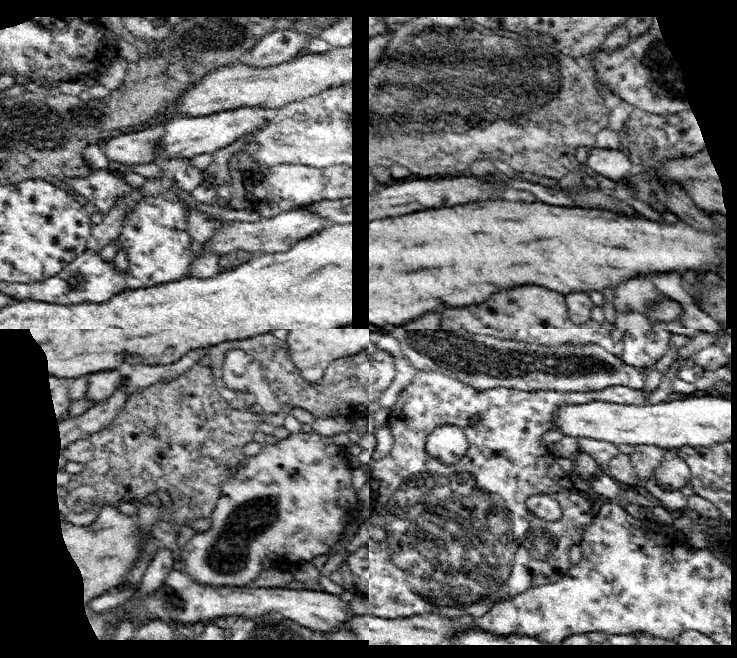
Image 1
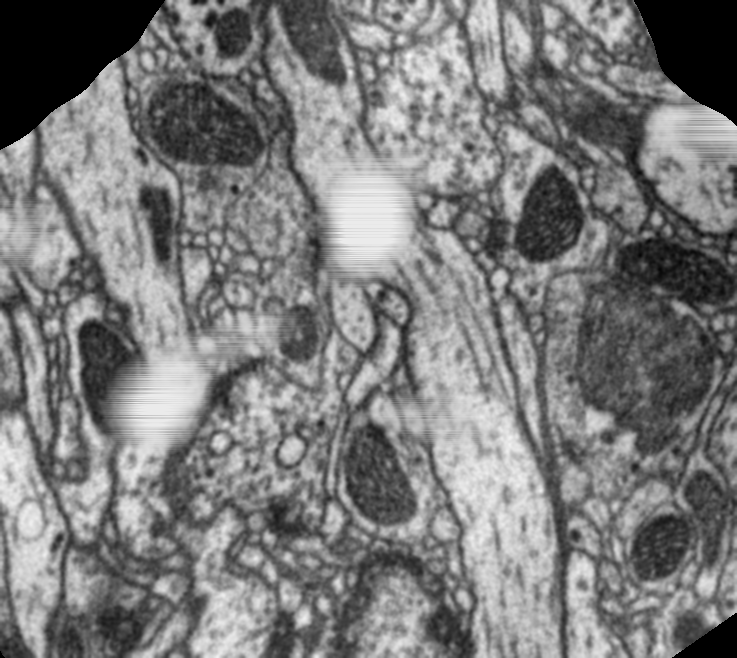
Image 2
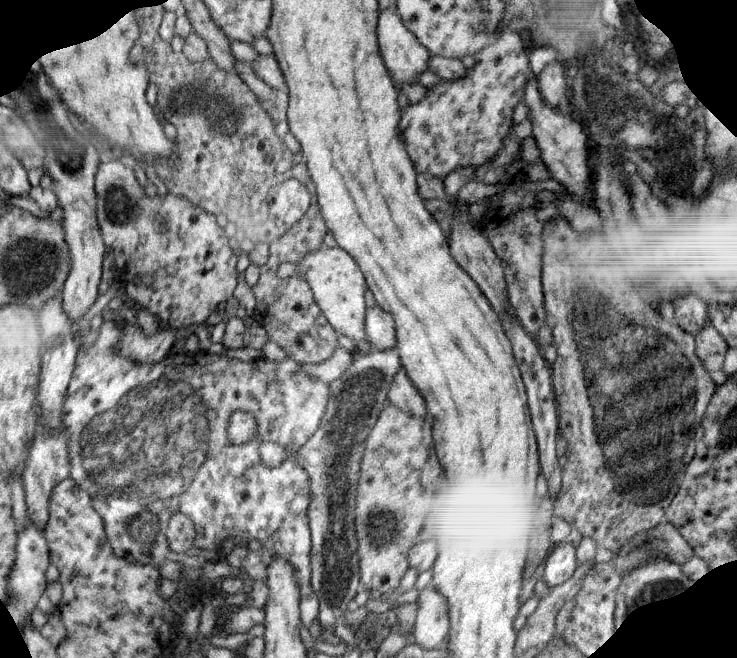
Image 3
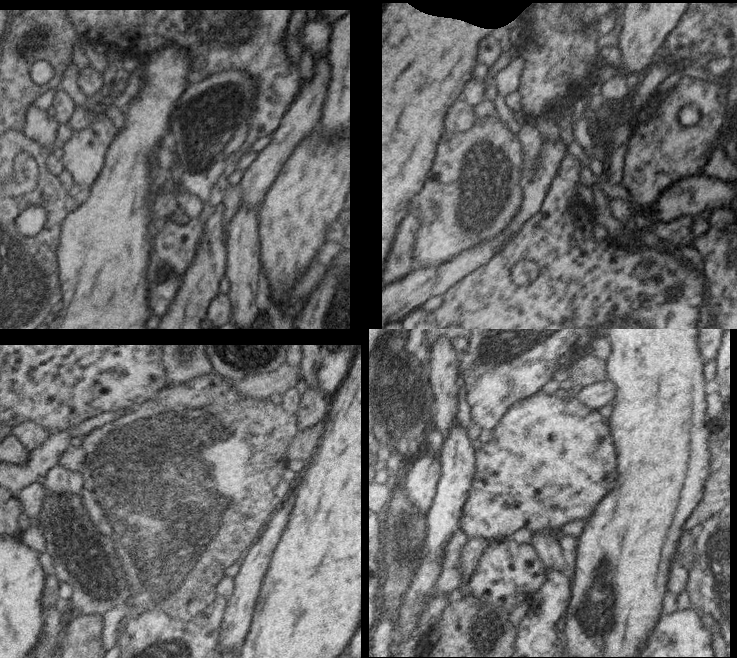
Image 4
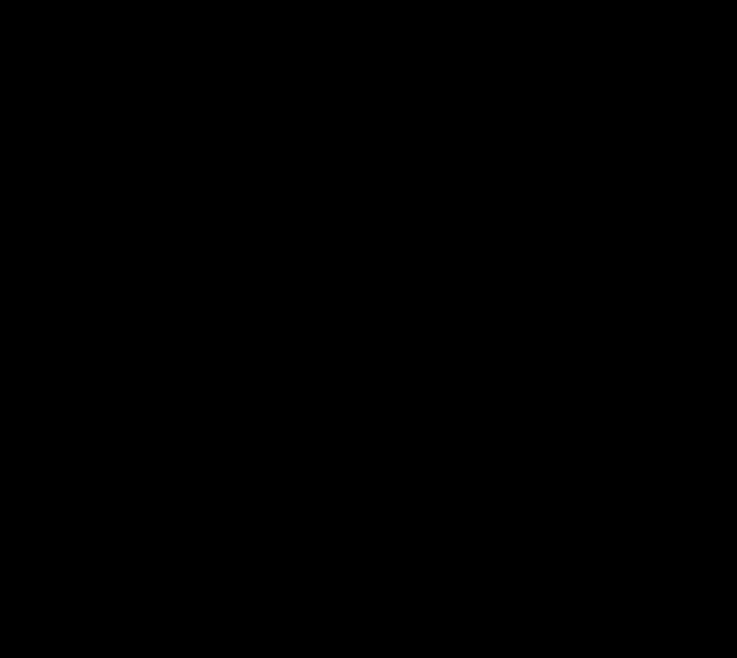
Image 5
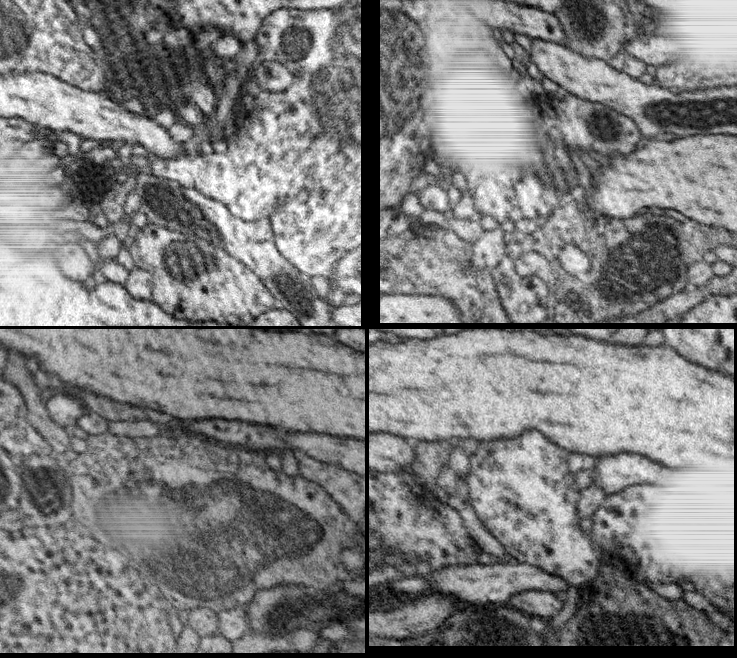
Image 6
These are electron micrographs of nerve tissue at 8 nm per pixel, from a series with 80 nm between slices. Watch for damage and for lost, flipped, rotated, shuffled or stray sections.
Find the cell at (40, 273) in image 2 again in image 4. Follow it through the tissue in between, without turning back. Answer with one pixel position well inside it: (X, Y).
(172, 251)

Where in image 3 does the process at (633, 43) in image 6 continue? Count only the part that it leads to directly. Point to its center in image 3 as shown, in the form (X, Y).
(8, 173)

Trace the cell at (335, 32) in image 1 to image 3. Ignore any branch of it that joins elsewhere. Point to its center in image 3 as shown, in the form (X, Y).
(691, 314)

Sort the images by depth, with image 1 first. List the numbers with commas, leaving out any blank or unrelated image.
1, 3, 6, 4, 2

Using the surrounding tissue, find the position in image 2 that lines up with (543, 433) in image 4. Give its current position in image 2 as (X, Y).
(454, 151)

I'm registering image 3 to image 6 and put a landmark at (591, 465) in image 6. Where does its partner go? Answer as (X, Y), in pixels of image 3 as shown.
(403, 72)

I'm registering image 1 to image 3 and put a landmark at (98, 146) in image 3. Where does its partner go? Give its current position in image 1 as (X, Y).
(166, 569)

